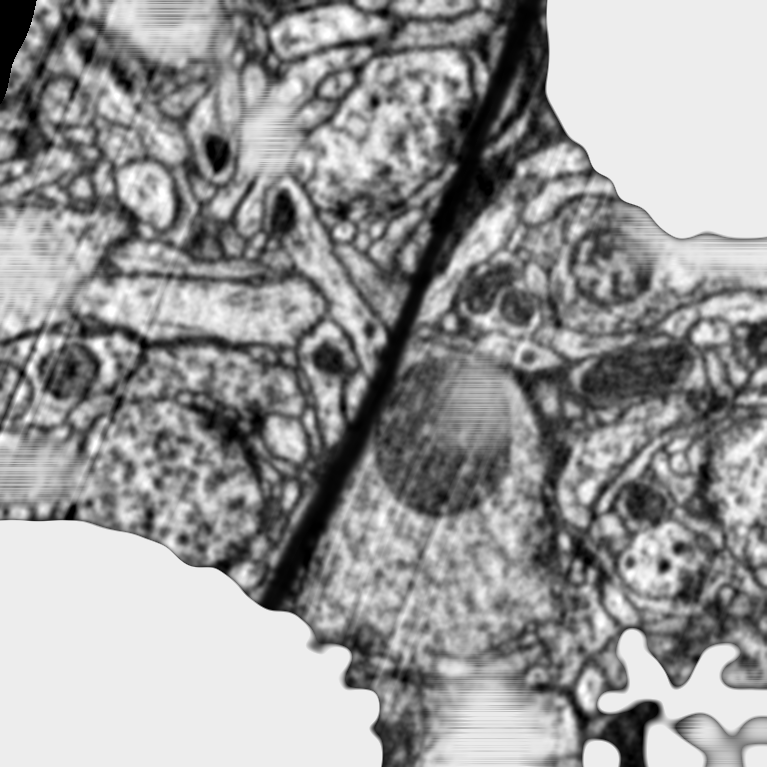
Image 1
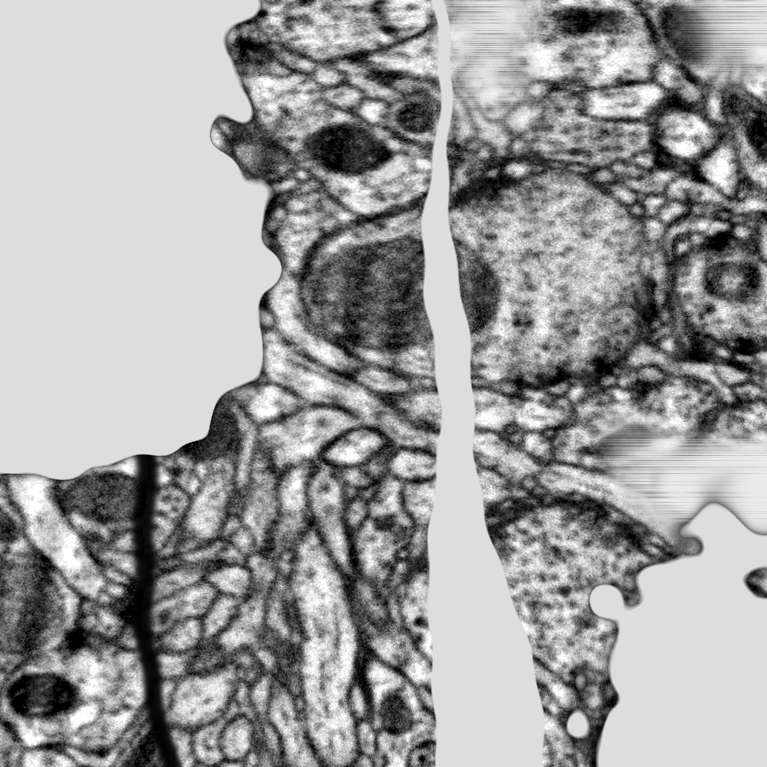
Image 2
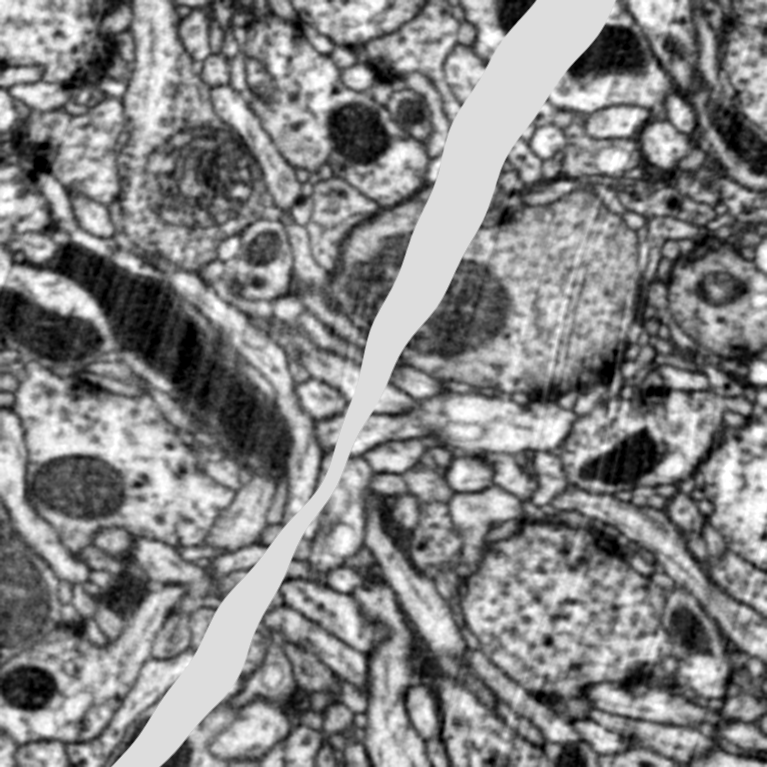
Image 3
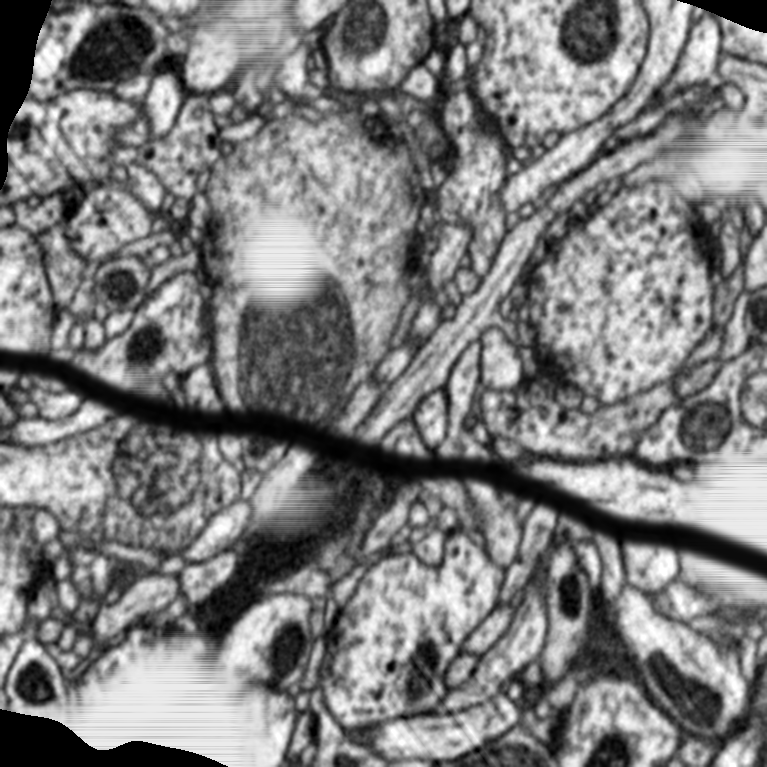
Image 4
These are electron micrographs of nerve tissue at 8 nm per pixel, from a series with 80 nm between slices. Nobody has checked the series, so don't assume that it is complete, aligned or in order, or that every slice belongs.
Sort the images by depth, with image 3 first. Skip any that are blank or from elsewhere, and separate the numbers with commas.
3, 2, 4, 1

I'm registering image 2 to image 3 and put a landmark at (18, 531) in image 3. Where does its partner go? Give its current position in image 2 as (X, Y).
(41, 545)

